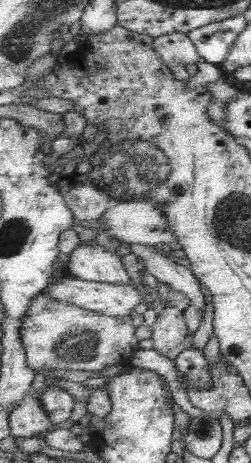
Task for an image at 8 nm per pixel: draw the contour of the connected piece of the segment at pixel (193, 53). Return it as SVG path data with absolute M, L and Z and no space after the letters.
M172 33L155 40L155 48L168 67L196 65L202 62L200 52L186 33Z

